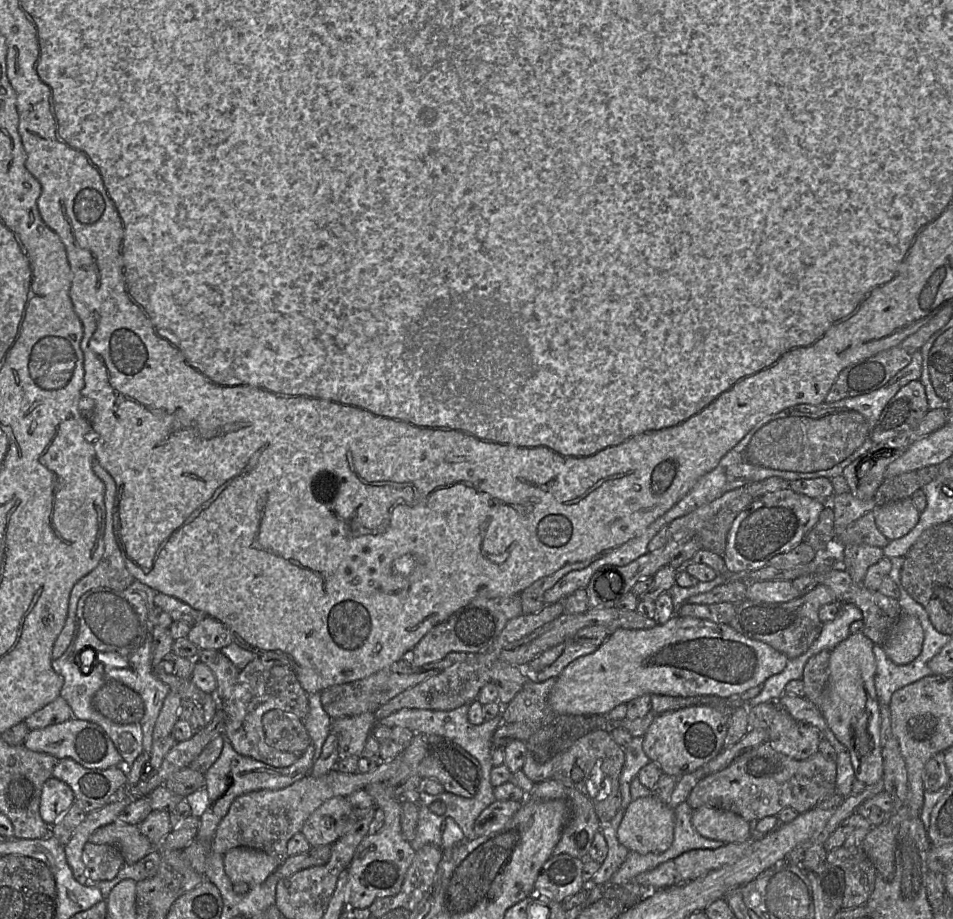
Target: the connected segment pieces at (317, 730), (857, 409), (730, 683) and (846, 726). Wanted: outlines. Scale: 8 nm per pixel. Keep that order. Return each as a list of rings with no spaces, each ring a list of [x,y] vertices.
[[[321,692],[308,695],[309,713],[302,720],[312,740],[315,752],[314,763],[321,755],[323,744],[331,732],[332,719],[324,710],[321,703]]]
[[[918,350],[913,354],[911,362],[906,367],[874,391],[844,398],[833,403],[799,404],[764,417],[722,457],[713,470],[705,474],[691,491],[684,495],[663,516],[650,524],[642,534],[617,548],[603,552],[604,555],[594,560],[586,568],[567,573],[544,593],[544,602],[546,605],[553,604],[562,601],[580,588],[586,588],[594,573],[603,566],[628,565],[648,552],[648,543],[661,528],[667,527],[674,519],[714,501],[728,491],[770,477],[795,481],[820,477],[831,479],[842,475],[845,467],[874,445],[871,435],[888,401],[901,387],[913,380],[920,380],[921,372],[922,353]]]
[[[675,614],[667,622],[649,629],[617,629],[610,633],[595,652],[577,658],[556,678],[548,704],[558,715],[590,716],[607,715],[616,706],[627,704],[644,694],[738,696],[780,673],[787,662],[788,657],[783,653],[764,642],[744,636],[729,624]]]
[[[861,632],[850,634],[831,650],[827,687],[819,705],[828,728],[850,754],[855,779],[866,786],[881,781],[884,775],[880,706],[874,684],[877,666],[873,646],[874,643]]]

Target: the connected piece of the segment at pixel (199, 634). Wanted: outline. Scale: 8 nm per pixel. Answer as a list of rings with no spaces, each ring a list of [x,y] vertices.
[[[208,616],[191,626],[187,638],[199,649],[221,650],[233,642],[228,628],[221,621]]]

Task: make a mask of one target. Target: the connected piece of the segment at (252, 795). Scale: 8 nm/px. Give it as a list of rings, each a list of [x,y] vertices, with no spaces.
[[[402,753],[389,761],[380,762],[371,772],[345,774],[333,769],[320,777],[307,775],[284,789],[258,790],[243,794],[233,801],[227,814],[218,824],[210,845],[203,845],[195,839],[183,849],[183,853],[191,867],[203,875],[210,851],[224,855],[236,847],[263,851],[281,865],[288,858],[288,841],[296,833],[301,832],[308,817],[320,805],[332,797],[348,797],[355,791],[365,789],[371,783],[387,782],[398,771],[401,763]]]

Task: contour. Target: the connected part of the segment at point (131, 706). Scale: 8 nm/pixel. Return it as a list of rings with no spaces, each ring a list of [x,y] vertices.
[[[116,680],[108,681],[92,698],[93,707],[117,724],[140,723],[145,714],[141,696]]]

